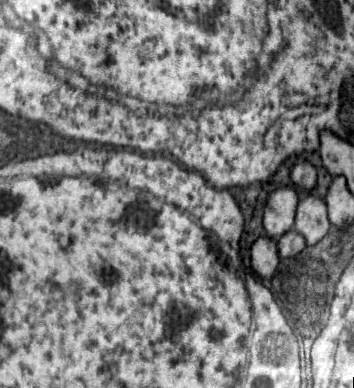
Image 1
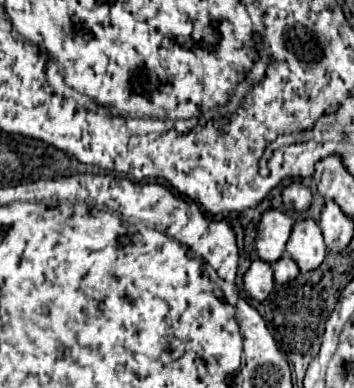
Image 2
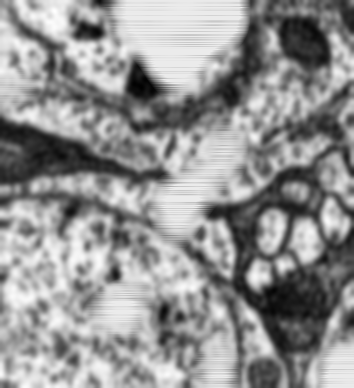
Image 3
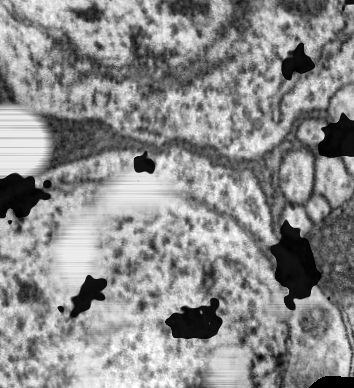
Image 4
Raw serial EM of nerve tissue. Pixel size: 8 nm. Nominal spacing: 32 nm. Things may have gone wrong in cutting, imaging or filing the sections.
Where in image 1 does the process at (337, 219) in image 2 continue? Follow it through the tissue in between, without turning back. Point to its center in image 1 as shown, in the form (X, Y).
(343, 208)

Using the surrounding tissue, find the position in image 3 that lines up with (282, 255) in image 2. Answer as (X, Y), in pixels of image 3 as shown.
(281, 253)

